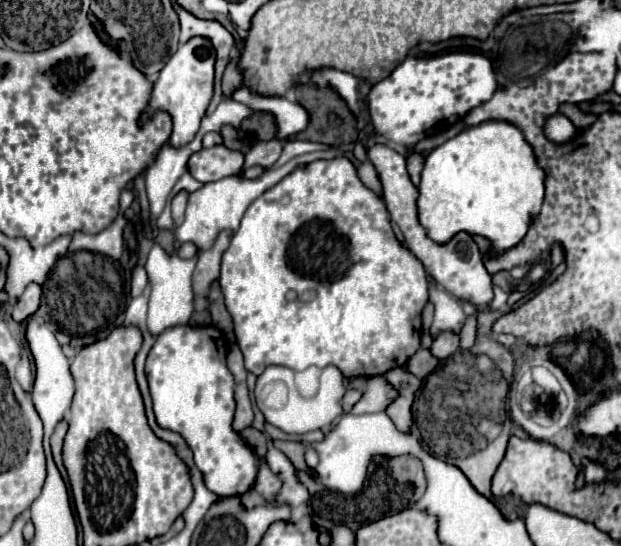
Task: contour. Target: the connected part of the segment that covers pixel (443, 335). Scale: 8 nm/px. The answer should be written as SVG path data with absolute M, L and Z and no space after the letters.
M440 332L436 336L432 336L432 346L430 352L434 358L448 358L460 344L460 334L458 332Z

